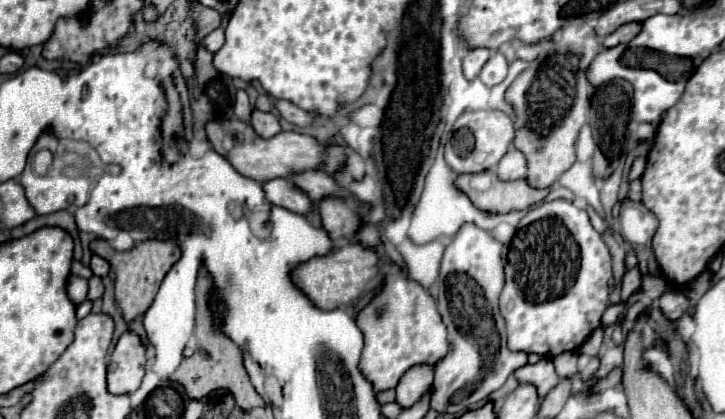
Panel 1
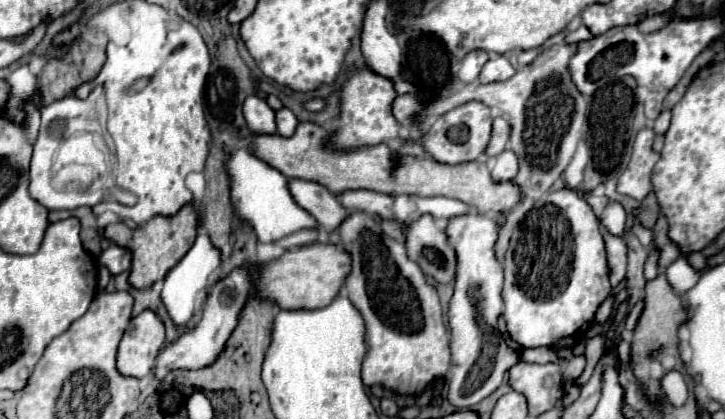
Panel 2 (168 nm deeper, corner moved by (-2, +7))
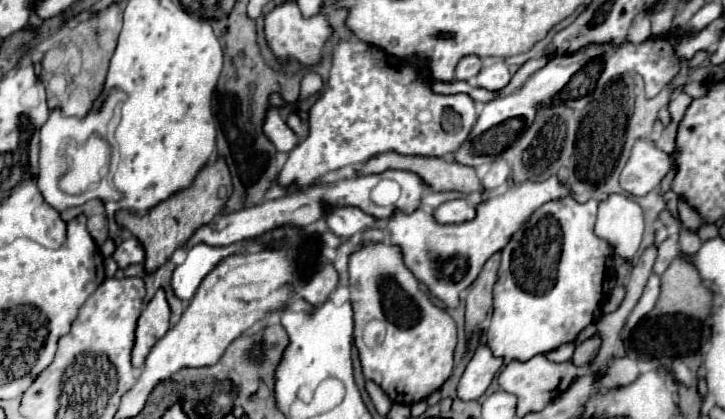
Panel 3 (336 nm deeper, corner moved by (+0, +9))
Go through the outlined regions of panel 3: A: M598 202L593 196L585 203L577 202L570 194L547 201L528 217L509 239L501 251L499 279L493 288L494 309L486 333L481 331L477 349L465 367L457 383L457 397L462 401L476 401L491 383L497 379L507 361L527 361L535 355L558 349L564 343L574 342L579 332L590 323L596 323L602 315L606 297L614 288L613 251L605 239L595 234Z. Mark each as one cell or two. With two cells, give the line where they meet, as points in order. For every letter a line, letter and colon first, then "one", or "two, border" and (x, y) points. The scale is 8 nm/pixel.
A: two, border (486, 333), (486, 340), (491, 351), (507, 360)

